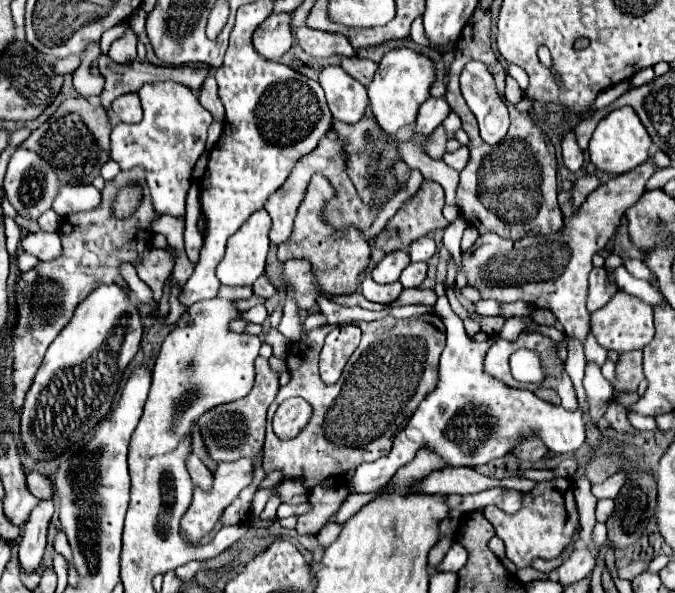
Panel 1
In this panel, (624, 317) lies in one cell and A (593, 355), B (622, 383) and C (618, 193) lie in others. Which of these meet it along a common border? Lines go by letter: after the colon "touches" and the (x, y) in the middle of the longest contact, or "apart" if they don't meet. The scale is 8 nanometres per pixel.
A: touches (597, 341)
B: touches (631, 350)
C: touches (589, 322)

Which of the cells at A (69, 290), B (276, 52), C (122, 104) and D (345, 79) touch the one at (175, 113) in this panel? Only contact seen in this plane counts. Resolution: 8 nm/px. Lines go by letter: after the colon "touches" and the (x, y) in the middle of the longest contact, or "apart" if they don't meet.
A: touches (134, 166)
B: apart
C: touches (142, 112)
D: apart

